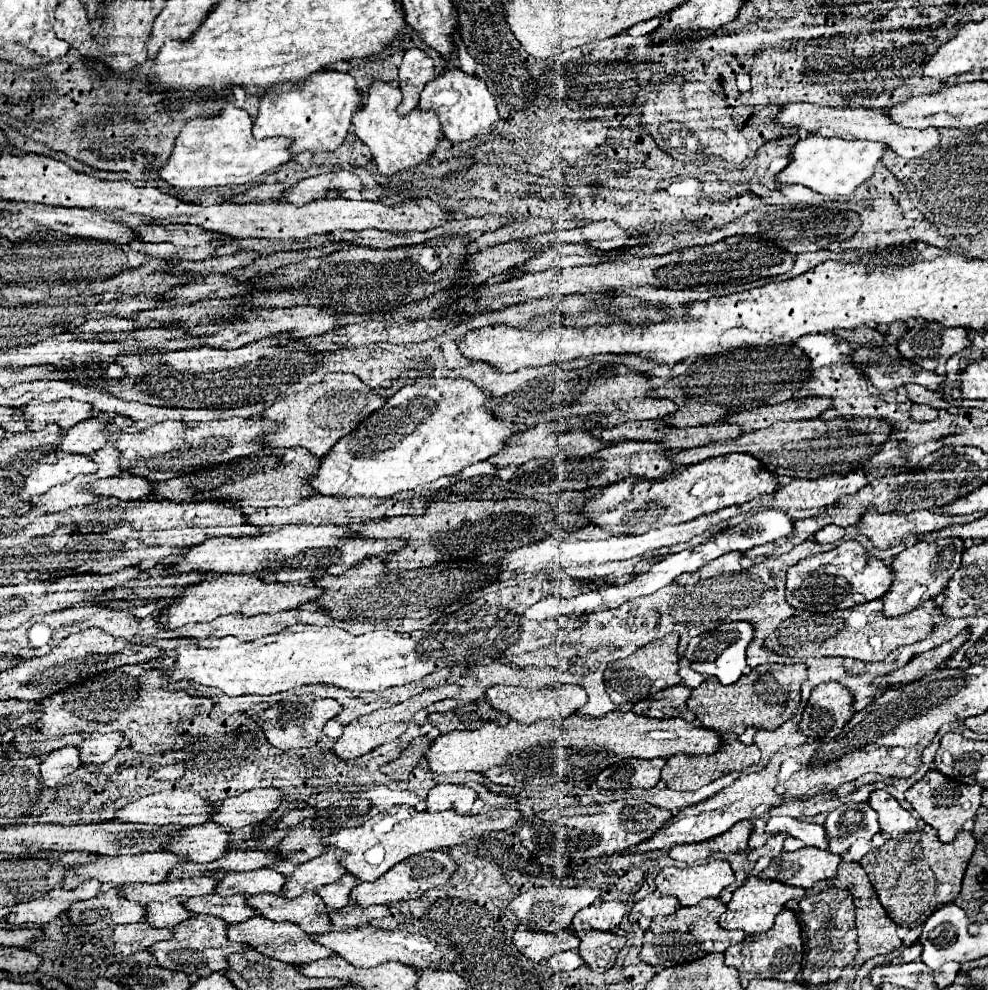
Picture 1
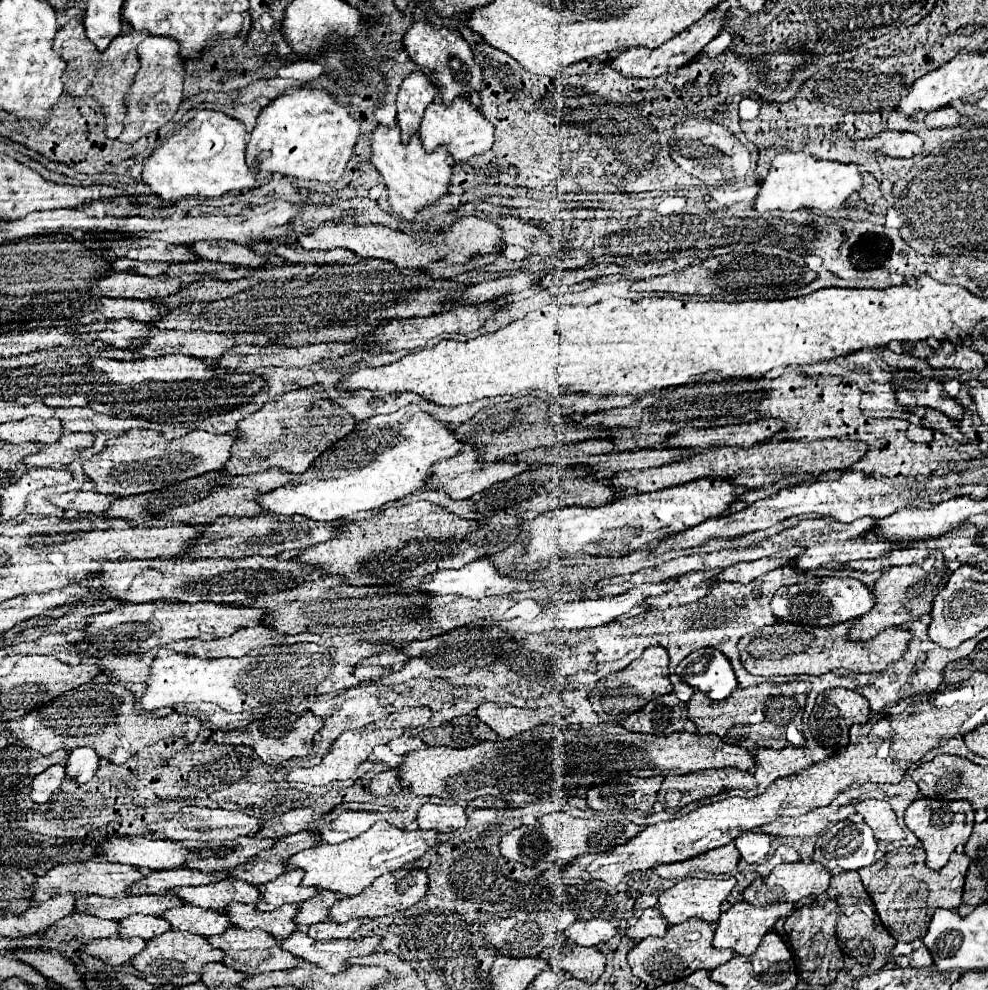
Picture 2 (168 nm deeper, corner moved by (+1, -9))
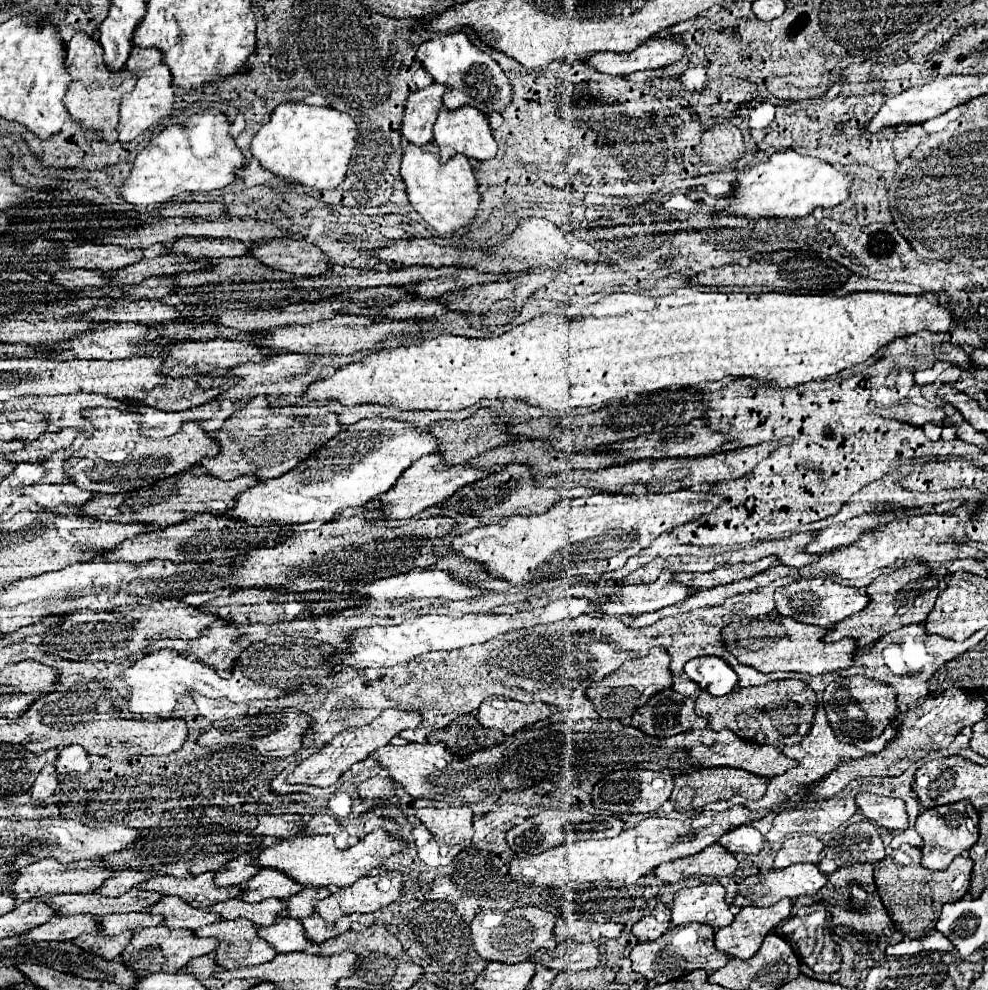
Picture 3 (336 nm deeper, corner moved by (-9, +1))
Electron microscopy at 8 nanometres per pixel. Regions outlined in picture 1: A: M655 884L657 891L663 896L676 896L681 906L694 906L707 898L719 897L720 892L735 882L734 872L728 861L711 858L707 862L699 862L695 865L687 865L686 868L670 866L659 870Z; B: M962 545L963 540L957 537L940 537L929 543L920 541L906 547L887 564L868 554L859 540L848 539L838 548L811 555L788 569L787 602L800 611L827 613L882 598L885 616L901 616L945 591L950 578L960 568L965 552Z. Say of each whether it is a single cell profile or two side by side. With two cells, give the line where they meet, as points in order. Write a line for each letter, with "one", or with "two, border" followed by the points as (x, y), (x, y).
A: one
B: two, border (890, 564), (894, 578), (891, 586), (882, 597)

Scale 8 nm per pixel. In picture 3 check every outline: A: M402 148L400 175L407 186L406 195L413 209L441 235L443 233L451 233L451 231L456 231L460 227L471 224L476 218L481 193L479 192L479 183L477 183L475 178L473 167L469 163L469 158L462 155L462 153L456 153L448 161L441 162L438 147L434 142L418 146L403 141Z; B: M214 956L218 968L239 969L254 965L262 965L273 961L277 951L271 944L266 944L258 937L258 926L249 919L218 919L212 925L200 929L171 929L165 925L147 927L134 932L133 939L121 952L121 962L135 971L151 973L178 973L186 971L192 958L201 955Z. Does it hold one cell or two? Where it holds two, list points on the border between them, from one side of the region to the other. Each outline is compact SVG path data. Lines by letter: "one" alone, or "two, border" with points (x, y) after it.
A: one
B: two, border (195, 931), (199, 936), (214, 937), (217, 940), (216, 950), (213, 954)

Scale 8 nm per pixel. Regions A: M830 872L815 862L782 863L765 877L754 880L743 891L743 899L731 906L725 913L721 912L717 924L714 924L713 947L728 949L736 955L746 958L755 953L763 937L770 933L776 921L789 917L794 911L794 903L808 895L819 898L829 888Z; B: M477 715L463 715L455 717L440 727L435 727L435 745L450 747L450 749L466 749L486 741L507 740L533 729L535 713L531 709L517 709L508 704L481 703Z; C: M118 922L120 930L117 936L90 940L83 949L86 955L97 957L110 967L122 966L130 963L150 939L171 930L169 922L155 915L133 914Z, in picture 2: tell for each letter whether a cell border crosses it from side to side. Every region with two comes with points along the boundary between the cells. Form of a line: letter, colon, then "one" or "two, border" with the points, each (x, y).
A: two, border (742, 901), (749, 902), (755, 906), (770, 902), (789, 901), (793, 903)
B: two, border (475, 715), (488, 726), (500, 738)
C: two, border (117, 936), (120, 938), (139, 936), (145, 942)

